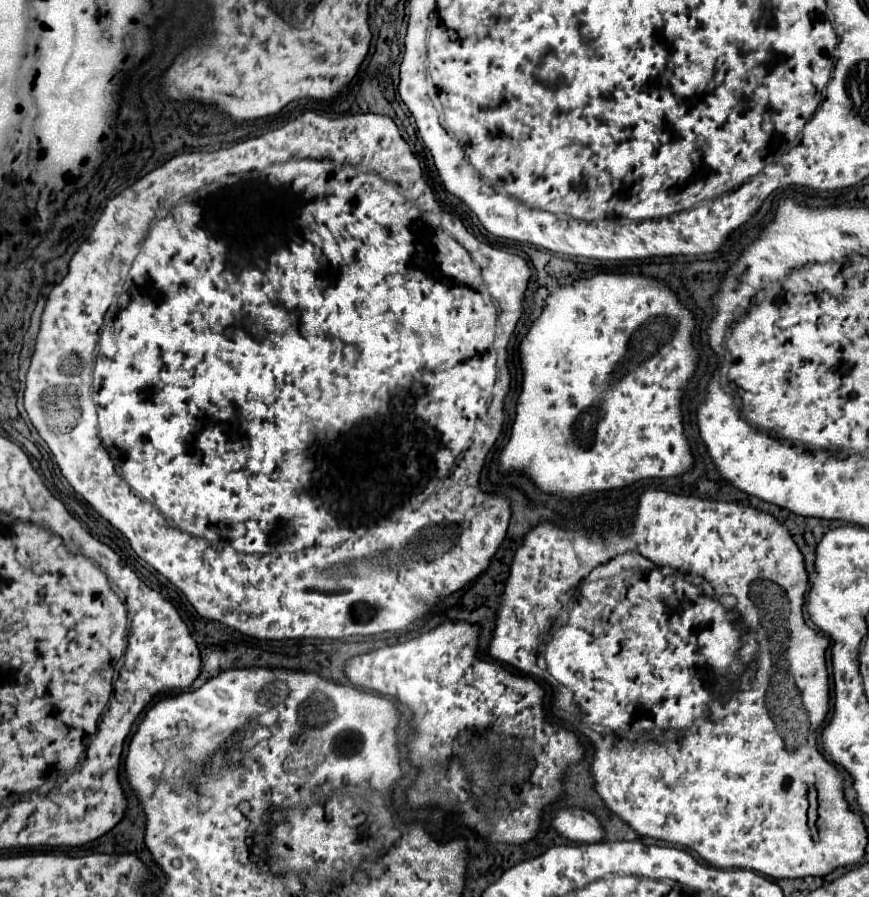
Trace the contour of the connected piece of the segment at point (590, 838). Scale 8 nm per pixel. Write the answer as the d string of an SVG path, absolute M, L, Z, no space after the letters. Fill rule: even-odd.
M581 808L559 810L553 816L553 828L573 842L601 842L605 838L601 822Z

